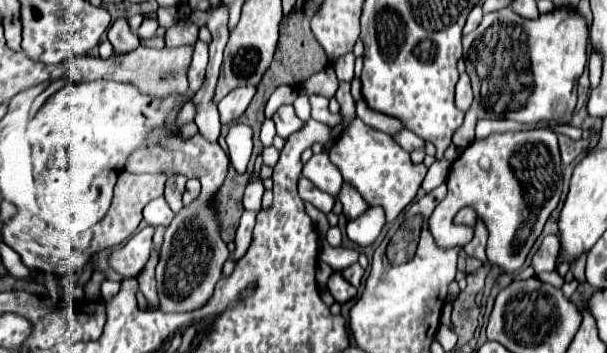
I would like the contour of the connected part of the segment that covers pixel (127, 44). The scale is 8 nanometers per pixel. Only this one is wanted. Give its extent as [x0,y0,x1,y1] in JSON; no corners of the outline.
[108,18,140,54]

